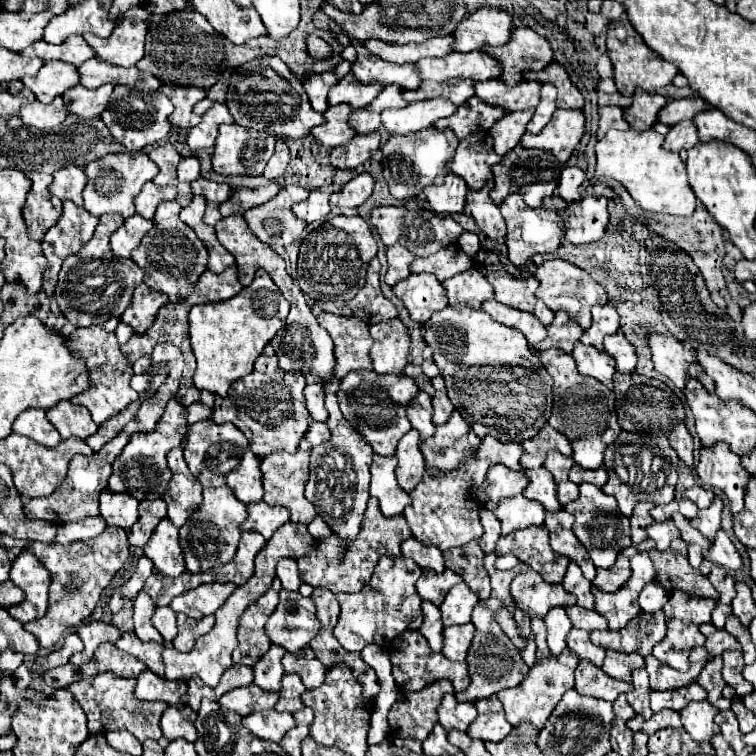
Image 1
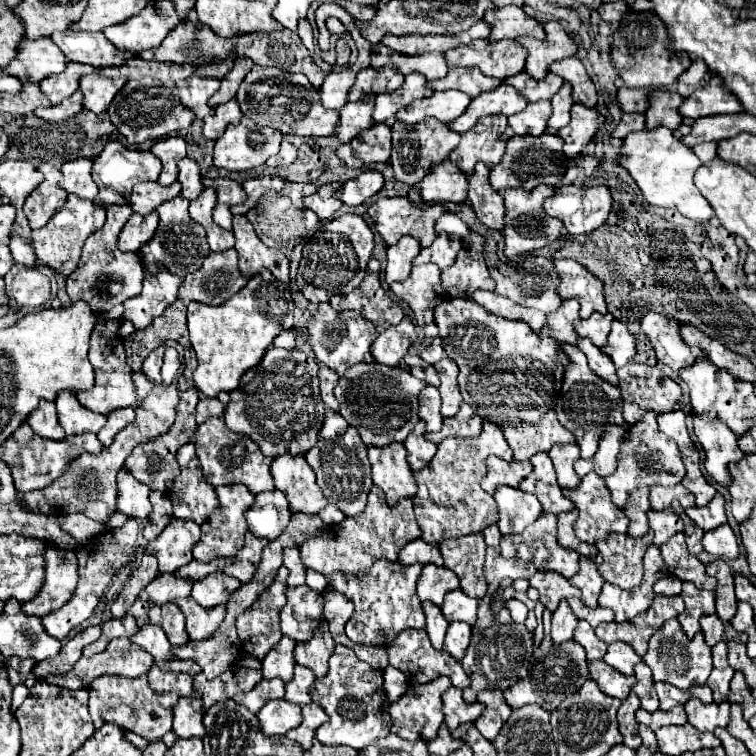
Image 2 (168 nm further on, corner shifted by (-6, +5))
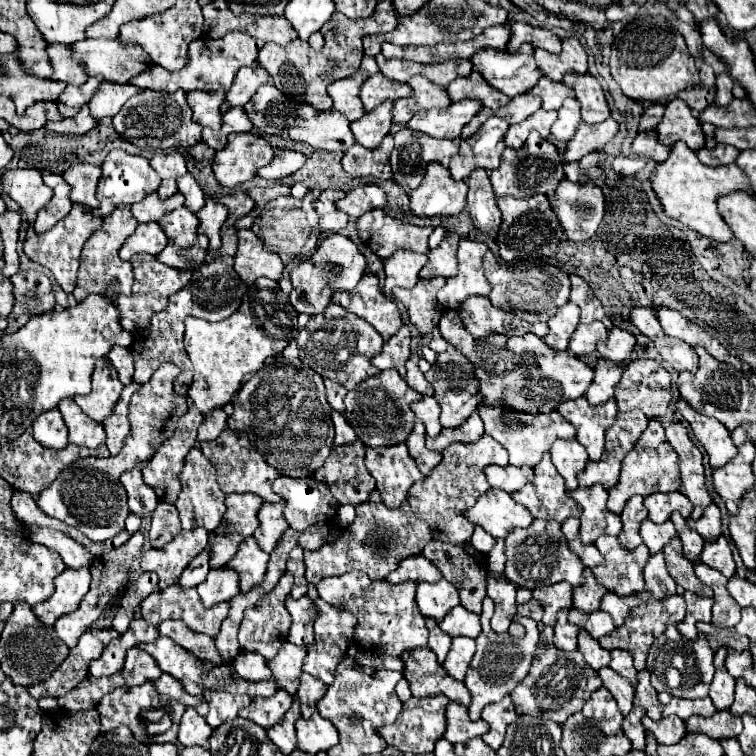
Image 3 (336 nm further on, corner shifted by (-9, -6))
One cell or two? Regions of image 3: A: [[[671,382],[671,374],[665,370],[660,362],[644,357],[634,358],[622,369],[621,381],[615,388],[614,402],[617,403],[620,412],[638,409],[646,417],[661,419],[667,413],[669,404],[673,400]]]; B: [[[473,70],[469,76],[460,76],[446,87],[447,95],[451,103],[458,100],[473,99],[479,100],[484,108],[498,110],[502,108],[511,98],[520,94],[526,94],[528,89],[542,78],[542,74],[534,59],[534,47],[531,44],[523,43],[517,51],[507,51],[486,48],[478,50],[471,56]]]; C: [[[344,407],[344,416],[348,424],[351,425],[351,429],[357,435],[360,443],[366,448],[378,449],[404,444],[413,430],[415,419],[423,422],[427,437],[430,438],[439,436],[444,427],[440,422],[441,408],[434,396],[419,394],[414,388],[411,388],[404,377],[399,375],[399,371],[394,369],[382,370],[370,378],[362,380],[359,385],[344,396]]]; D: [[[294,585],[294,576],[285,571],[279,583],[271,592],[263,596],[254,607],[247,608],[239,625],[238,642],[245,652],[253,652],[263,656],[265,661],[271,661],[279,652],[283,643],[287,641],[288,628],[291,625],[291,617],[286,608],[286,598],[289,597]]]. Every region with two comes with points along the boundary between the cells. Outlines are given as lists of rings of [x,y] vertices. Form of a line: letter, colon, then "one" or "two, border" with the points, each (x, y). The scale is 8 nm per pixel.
A: one
B: two, border (473, 69), (489, 84), (510, 98)
C: two, border (424, 396), (411, 405), (411, 411), (416, 418)
D: one

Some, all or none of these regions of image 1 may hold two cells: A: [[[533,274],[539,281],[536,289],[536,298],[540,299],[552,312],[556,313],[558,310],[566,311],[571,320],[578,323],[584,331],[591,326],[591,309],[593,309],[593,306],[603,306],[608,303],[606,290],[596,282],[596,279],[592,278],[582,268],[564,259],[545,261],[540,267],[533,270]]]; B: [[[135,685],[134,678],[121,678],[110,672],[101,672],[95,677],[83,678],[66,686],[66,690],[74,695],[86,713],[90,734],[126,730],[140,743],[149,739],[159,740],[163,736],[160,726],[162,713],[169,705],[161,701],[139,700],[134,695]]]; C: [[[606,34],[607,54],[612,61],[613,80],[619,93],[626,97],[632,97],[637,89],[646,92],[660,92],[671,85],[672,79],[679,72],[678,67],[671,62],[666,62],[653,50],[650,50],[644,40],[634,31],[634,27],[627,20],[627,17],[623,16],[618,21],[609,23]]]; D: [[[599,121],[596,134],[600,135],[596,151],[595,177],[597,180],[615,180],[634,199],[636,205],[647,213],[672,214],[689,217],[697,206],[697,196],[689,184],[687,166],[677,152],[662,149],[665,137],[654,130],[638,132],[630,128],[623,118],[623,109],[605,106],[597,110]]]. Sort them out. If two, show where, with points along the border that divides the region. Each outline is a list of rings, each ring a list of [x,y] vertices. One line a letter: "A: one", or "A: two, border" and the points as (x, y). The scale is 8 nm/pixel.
A: one
B: one
C: one
D: two, border (629, 128), (622, 130), (610, 128), (600, 135)

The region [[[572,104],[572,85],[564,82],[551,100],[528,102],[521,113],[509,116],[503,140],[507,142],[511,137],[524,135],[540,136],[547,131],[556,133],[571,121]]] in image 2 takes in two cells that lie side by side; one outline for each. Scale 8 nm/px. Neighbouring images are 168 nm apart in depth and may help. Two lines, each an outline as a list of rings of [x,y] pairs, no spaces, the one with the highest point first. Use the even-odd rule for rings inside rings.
[[[564,82],[562,87],[552,96],[552,113],[547,121],[548,131],[556,133],[562,127],[567,127],[571,121],[571,107],[574,104],[572,98],[572,85]]]
[[[551,100],[529,103],[521,113],[507,118],[506,130],[502,135],[505,142],[511,137],[533,135],[540,136],[548,131],[547,121],[552,113]]]

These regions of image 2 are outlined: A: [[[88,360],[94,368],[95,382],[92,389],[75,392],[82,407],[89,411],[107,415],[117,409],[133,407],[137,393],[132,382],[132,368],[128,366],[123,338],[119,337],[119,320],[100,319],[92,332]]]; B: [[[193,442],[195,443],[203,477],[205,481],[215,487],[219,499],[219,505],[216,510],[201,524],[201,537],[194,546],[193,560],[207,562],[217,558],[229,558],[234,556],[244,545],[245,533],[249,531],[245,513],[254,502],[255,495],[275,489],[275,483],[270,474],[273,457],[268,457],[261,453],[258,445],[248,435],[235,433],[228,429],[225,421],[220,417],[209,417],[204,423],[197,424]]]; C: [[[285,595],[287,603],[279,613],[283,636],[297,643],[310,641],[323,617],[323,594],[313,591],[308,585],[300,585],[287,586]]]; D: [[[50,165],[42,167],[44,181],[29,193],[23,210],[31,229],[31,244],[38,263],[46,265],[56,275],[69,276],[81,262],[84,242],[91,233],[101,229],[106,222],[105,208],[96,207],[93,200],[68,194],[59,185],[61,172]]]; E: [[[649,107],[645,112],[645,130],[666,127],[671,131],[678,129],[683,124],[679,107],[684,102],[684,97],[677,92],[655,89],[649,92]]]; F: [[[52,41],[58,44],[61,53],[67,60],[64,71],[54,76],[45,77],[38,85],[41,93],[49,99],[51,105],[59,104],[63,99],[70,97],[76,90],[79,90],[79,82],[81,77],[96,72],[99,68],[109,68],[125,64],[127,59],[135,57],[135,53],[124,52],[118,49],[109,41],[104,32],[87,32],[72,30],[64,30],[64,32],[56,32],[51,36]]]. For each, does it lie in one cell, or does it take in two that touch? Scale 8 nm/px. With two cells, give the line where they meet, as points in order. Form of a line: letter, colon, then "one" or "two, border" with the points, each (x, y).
A: one
B: two, border (215, 488), (218, 485), (241, 483), (254, 495)
C: one
D: two, border (69, 194), (64, 204), (40, 228), (33, 230)
E: one
F: two, border (67, 62), (87, 63), (96, 68)

